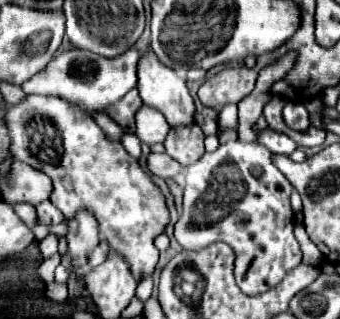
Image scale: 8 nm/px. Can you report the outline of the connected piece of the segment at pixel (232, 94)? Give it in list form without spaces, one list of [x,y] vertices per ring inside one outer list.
[[[263,53],[263,57],[257,57],[255,67],[225,67],[219,71],[209,83],[199,87],[199,99],[203,105],[221,109],[227,103],[239,103],[243,97],[247,97],[253,91],[257,73],[263,69],[263,65],[271,63],[271,53]]]

